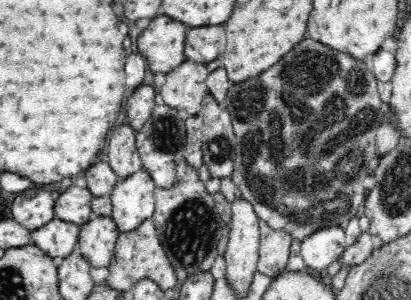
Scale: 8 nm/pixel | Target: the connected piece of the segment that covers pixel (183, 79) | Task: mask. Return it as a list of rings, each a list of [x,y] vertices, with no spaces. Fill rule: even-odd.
[[[186,59],[166,74],[166,81],[159,94],[168,107],[186,116],[201,113],[203,101],[209,95],[205,83],[208,72],[203,65]]]

